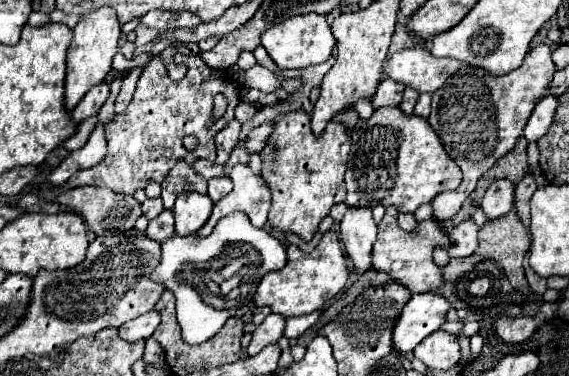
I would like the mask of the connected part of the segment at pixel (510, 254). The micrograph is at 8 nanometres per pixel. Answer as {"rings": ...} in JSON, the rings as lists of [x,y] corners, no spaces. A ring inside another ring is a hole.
{"rings":[[[510,210],[508,214],[504,214],[502,218],[498,220],[492,220],[492,222],[486,222],[484,228],[478,232],[478,248],[476,252],[470,256],[470,258],[462,258],[462,260],[456,260],[452,258],[450,264],[446,268],[442,268],[442,274],[446,280],[458,280],[460,276],[464,276],[466,272],[472,272],[474,266],[482,260],[498,260],[500,262],[500,268],[504,270],[506,276],[512,276],[516,274],[516,280],[510,278],[510,282],[516,282],[516,288],[520,286],[528,286],[526,278],[524,278],[524,268],[522,268],[522,260],[528,252],[528,246],[530,246],[530,240],[528,240],[528,234],[526,234],[526,228],[522,226],[522,222],[518,220],[516,216],[516,210]]]}

